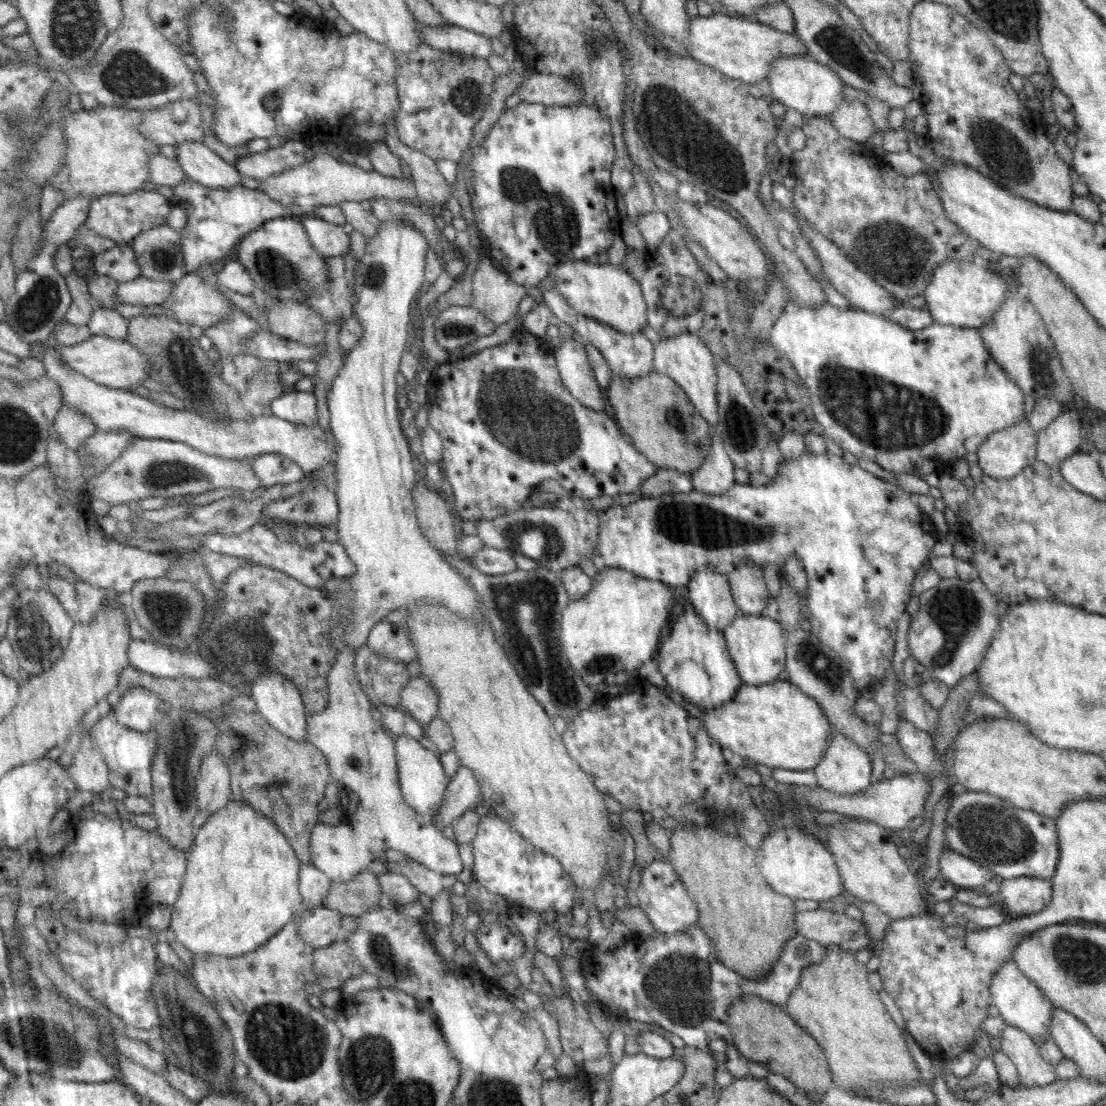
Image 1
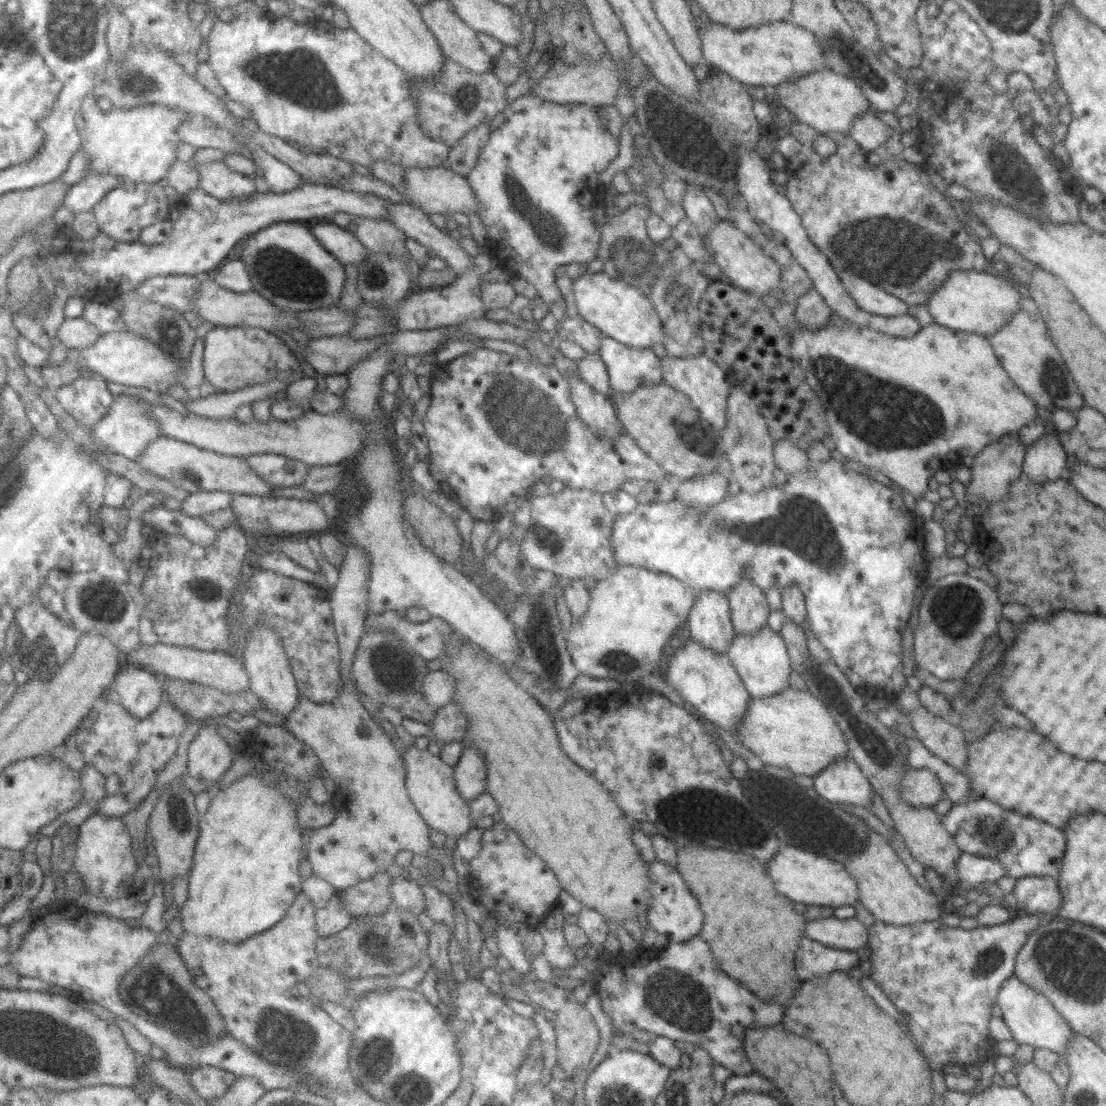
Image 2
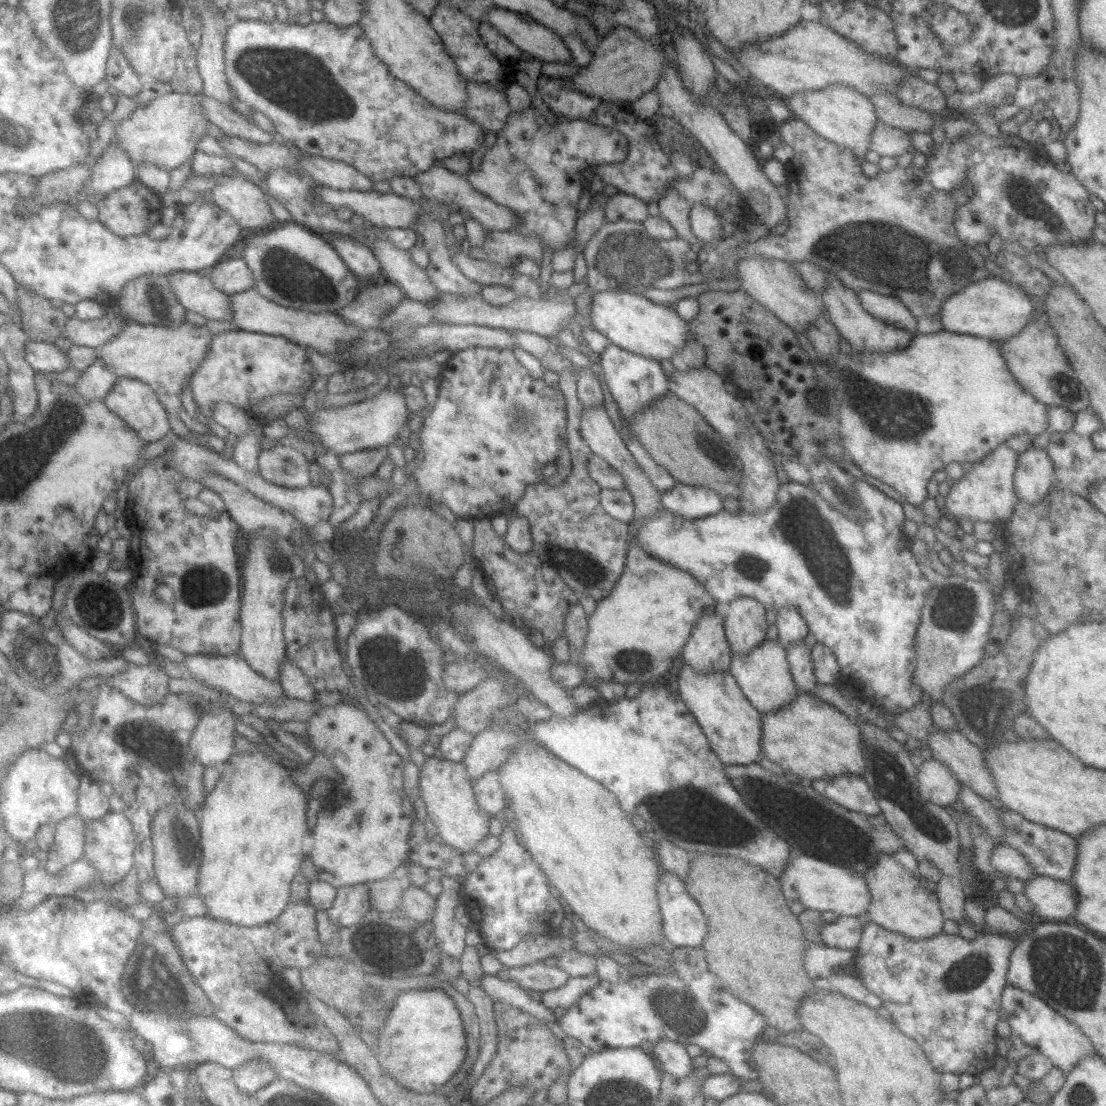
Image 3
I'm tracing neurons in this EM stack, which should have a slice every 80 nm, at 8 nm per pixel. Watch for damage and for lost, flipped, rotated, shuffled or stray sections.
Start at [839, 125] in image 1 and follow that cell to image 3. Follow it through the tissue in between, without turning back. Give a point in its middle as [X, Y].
[887, 142]

